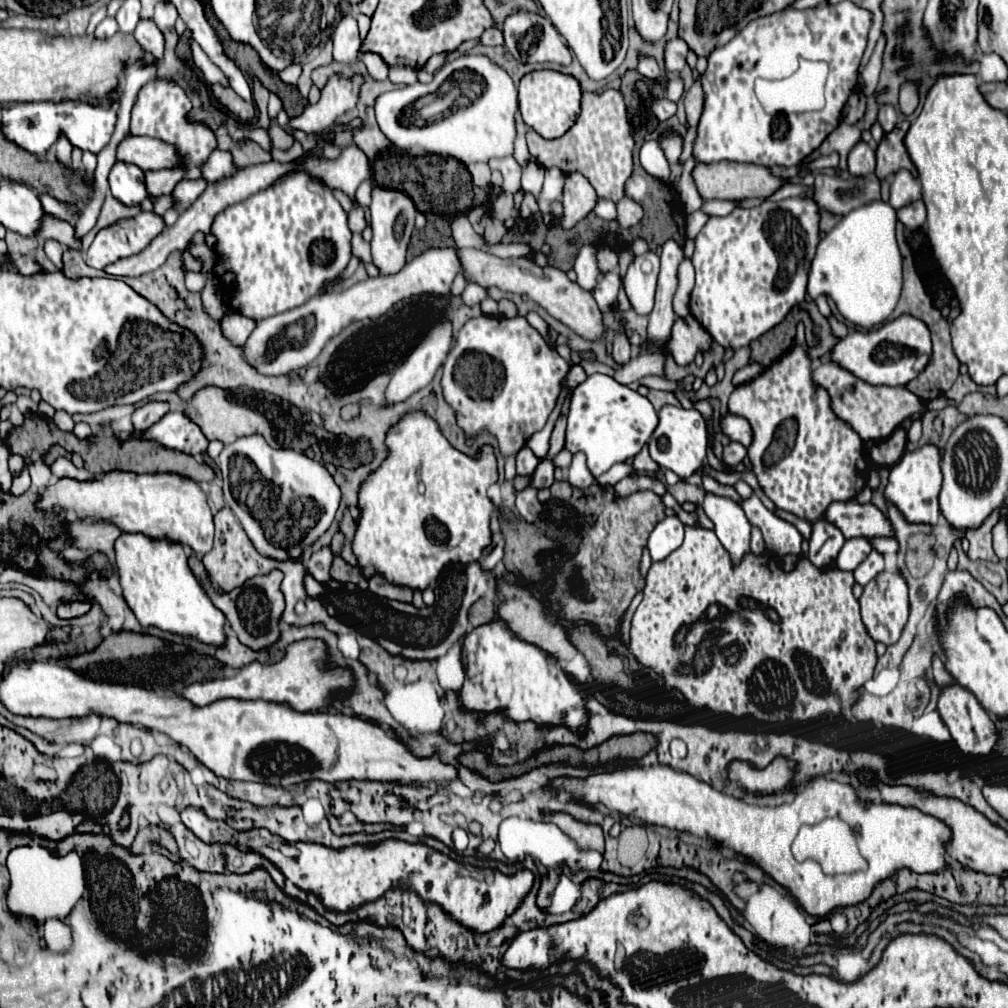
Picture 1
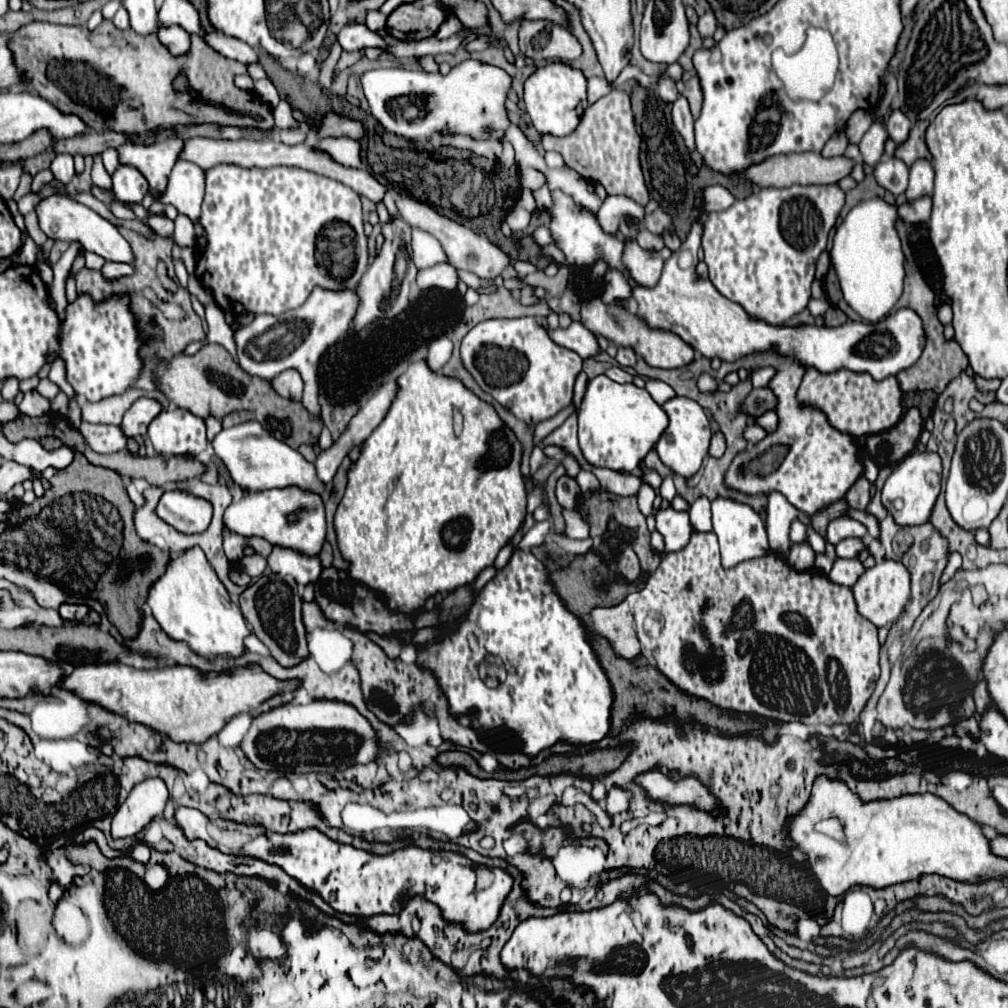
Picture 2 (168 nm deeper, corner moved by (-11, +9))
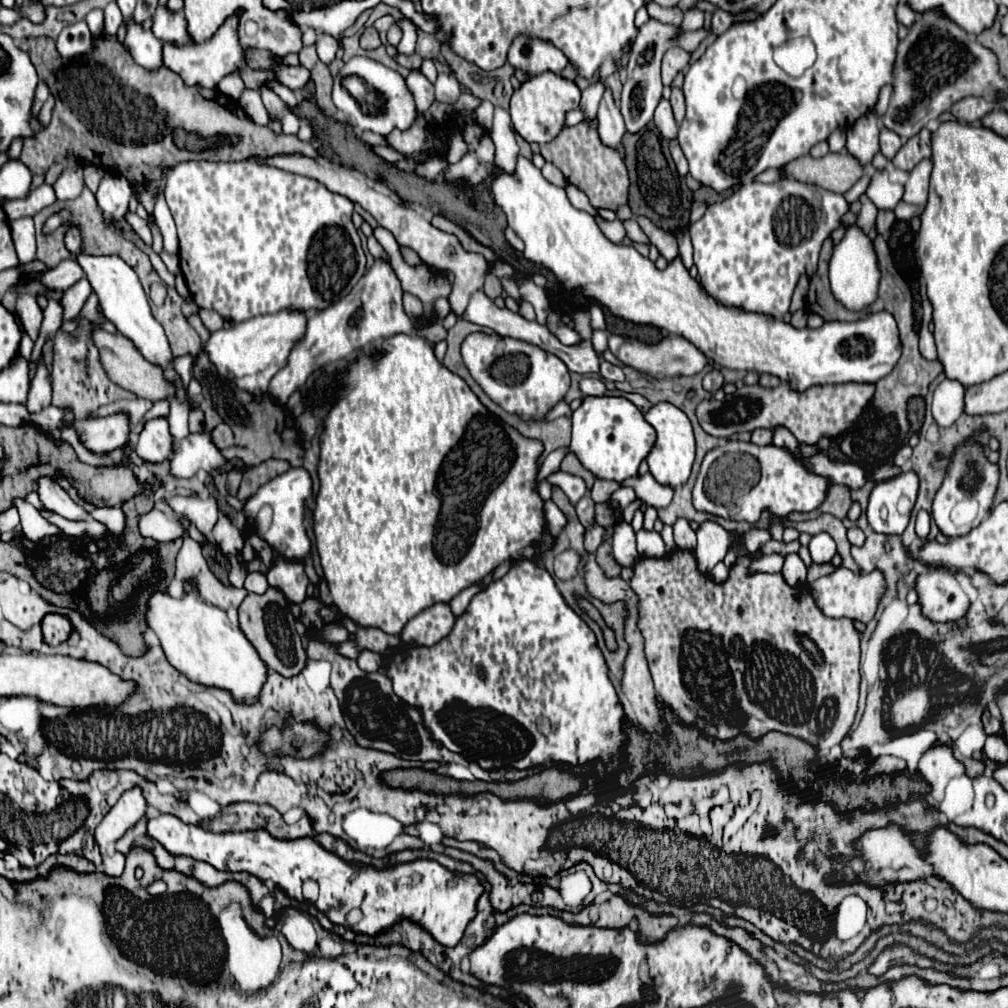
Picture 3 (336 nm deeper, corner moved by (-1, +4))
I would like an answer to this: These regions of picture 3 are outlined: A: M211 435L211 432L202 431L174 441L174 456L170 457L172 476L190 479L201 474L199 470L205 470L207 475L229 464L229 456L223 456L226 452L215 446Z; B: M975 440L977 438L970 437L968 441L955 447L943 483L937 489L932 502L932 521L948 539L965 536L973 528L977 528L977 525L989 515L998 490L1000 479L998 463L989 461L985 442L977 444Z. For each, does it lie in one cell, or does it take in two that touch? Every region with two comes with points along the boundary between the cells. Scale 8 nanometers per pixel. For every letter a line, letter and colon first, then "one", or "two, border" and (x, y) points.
A: one
B: one

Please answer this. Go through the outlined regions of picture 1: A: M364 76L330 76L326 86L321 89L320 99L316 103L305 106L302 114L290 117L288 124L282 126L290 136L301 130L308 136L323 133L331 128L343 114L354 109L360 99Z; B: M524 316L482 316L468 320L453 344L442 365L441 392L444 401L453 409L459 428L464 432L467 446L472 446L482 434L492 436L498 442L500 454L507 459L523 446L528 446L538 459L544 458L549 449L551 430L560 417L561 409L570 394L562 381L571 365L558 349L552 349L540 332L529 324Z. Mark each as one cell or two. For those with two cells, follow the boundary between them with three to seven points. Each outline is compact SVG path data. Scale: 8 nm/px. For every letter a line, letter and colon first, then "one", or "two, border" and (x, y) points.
A: one
B: two, border (563, 387), (545, 423), (526, 441), (526, 444)

